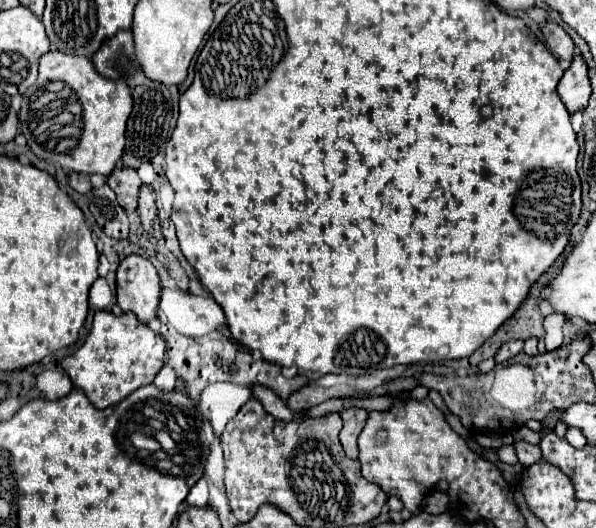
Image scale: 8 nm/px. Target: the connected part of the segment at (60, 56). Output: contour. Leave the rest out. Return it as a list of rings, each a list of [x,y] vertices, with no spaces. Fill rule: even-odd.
[[[58,50],[46,52],[40,56],[40,74],[38,80],[32,84],[26,96],[32,96],[36,90],[40,90],[48,80],[62,80],[66,82],[78,96],[78,102],[82,104],[82,118],[84,118],[84,130],[78,146],[66,154],[54,154],[50,156],[52,162],[66,170],[74,172],[84,172],[84,174],[102,174],[108,176],[116,162],[120,160],[122,148],[124,148],[124,130],[126,130],[126,120],[132,110],[132,96],[130,88],[126,86],[124,80],[110,80],[104,78],[96,72],[94,64],[76,54],[64,54]]]

